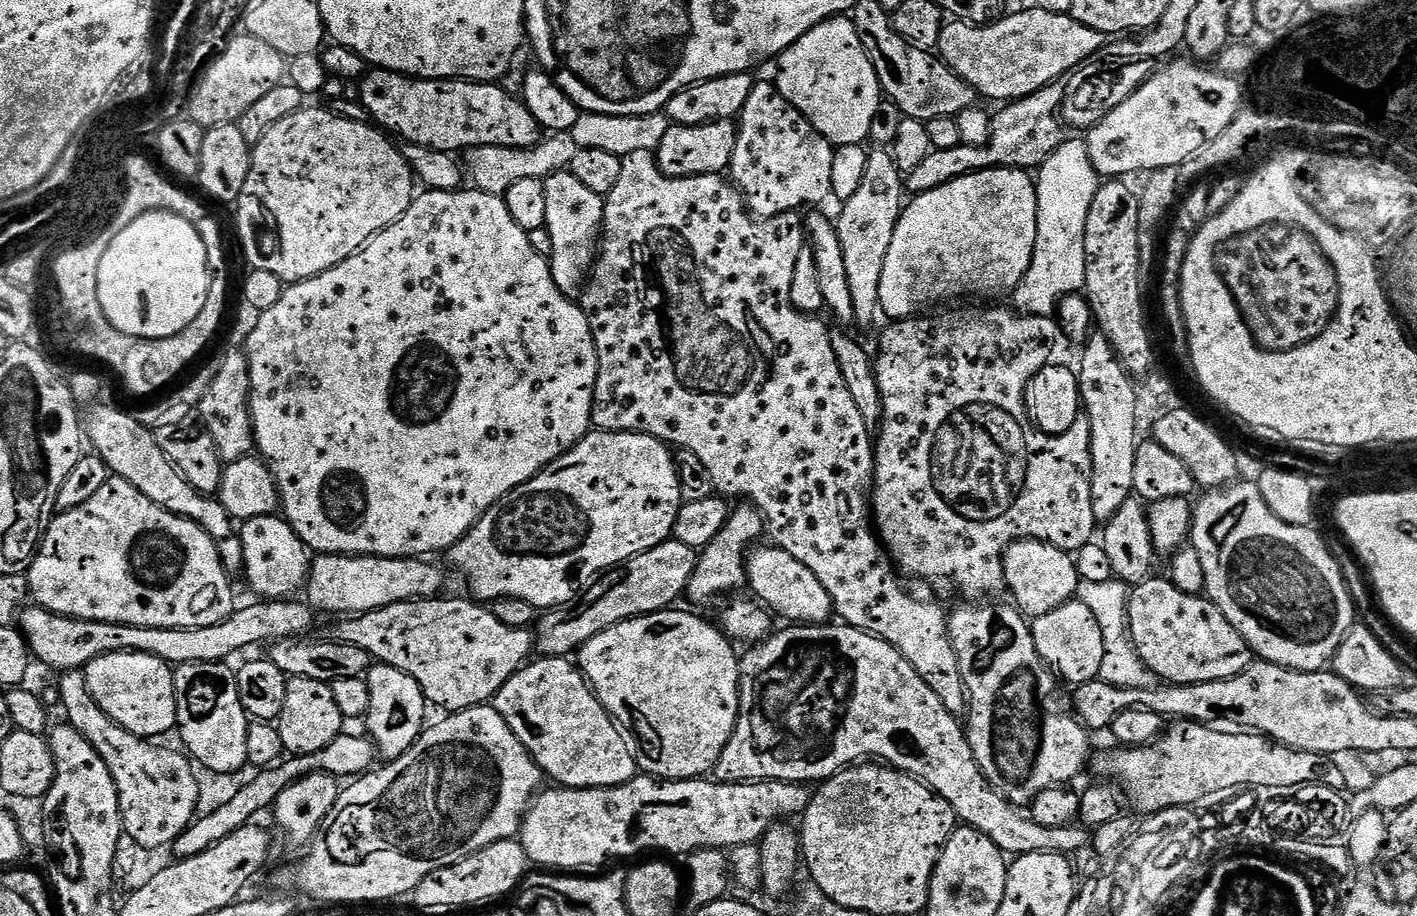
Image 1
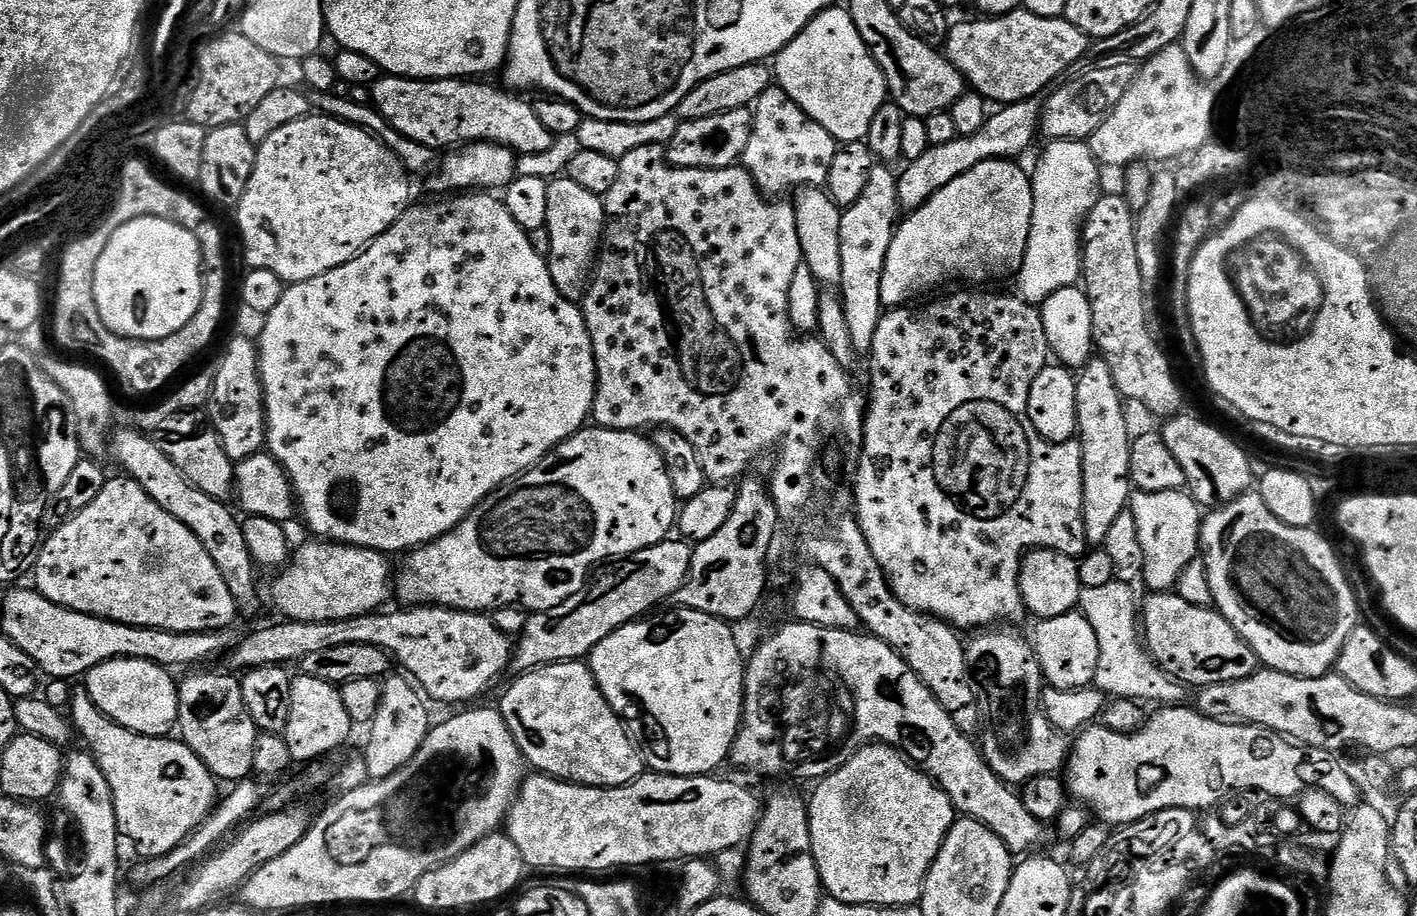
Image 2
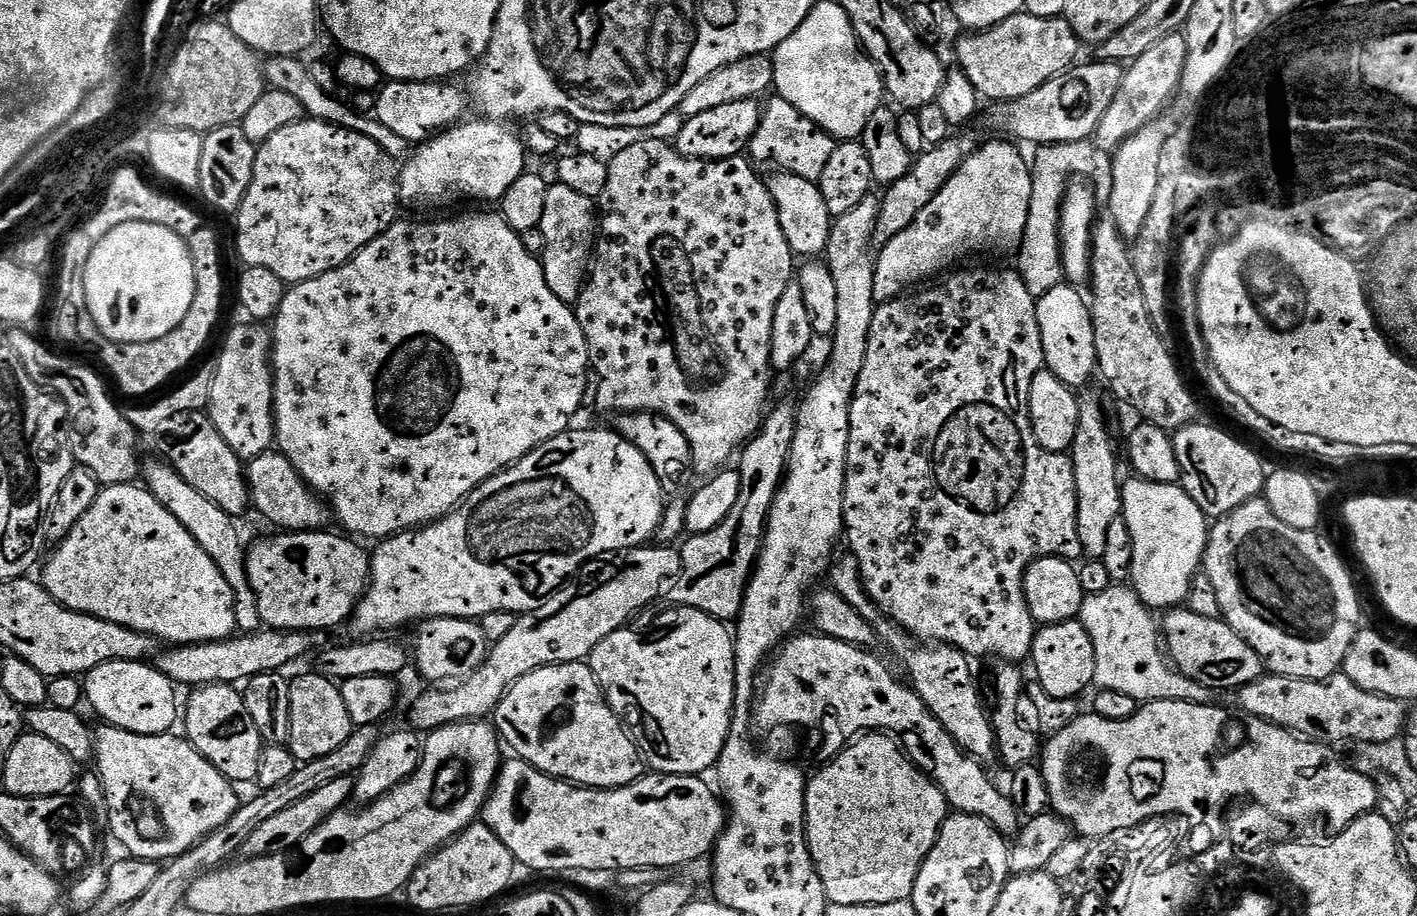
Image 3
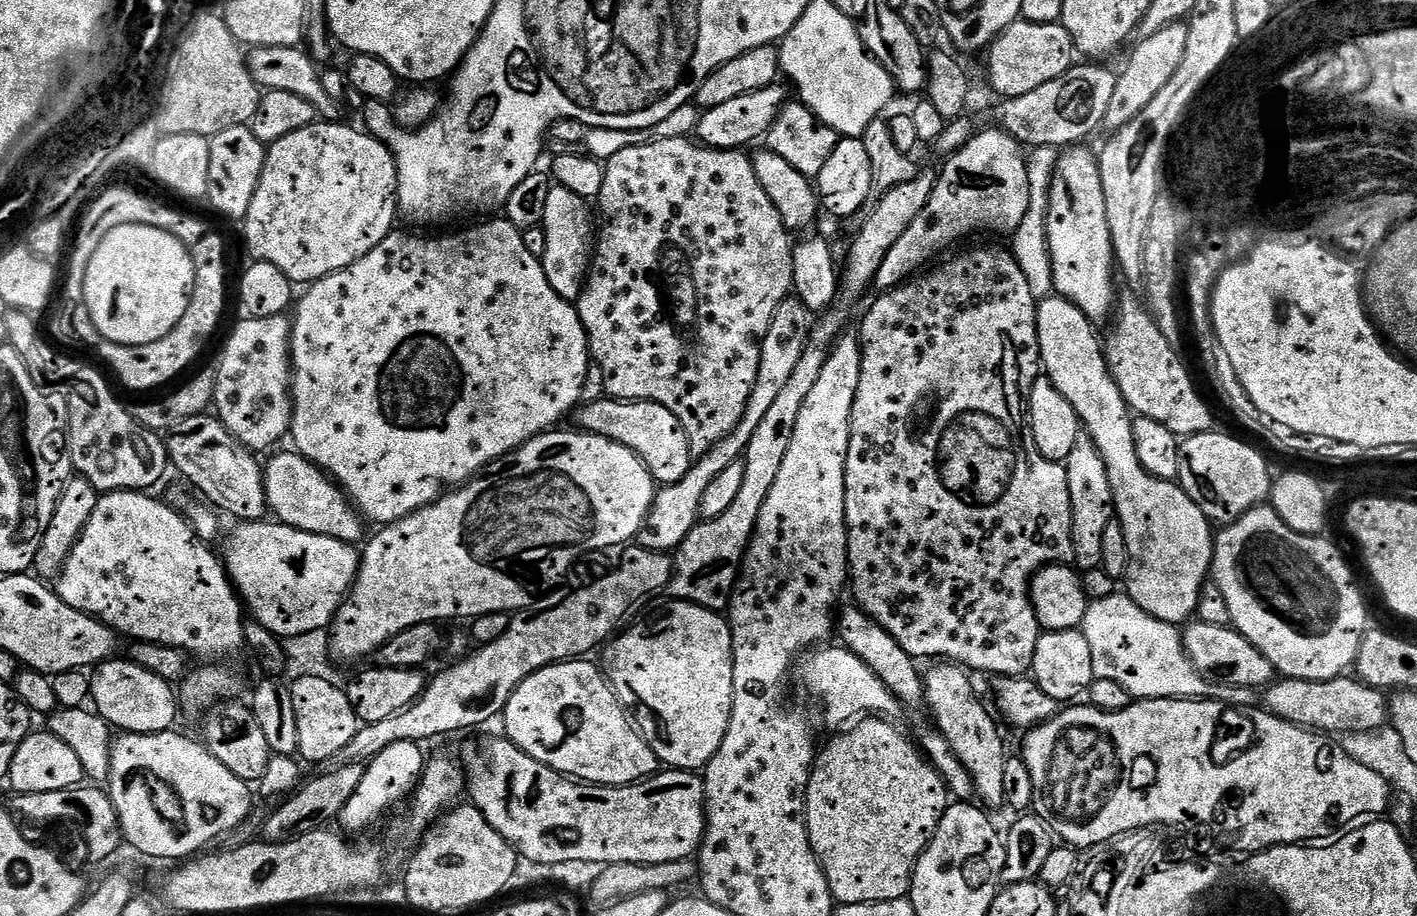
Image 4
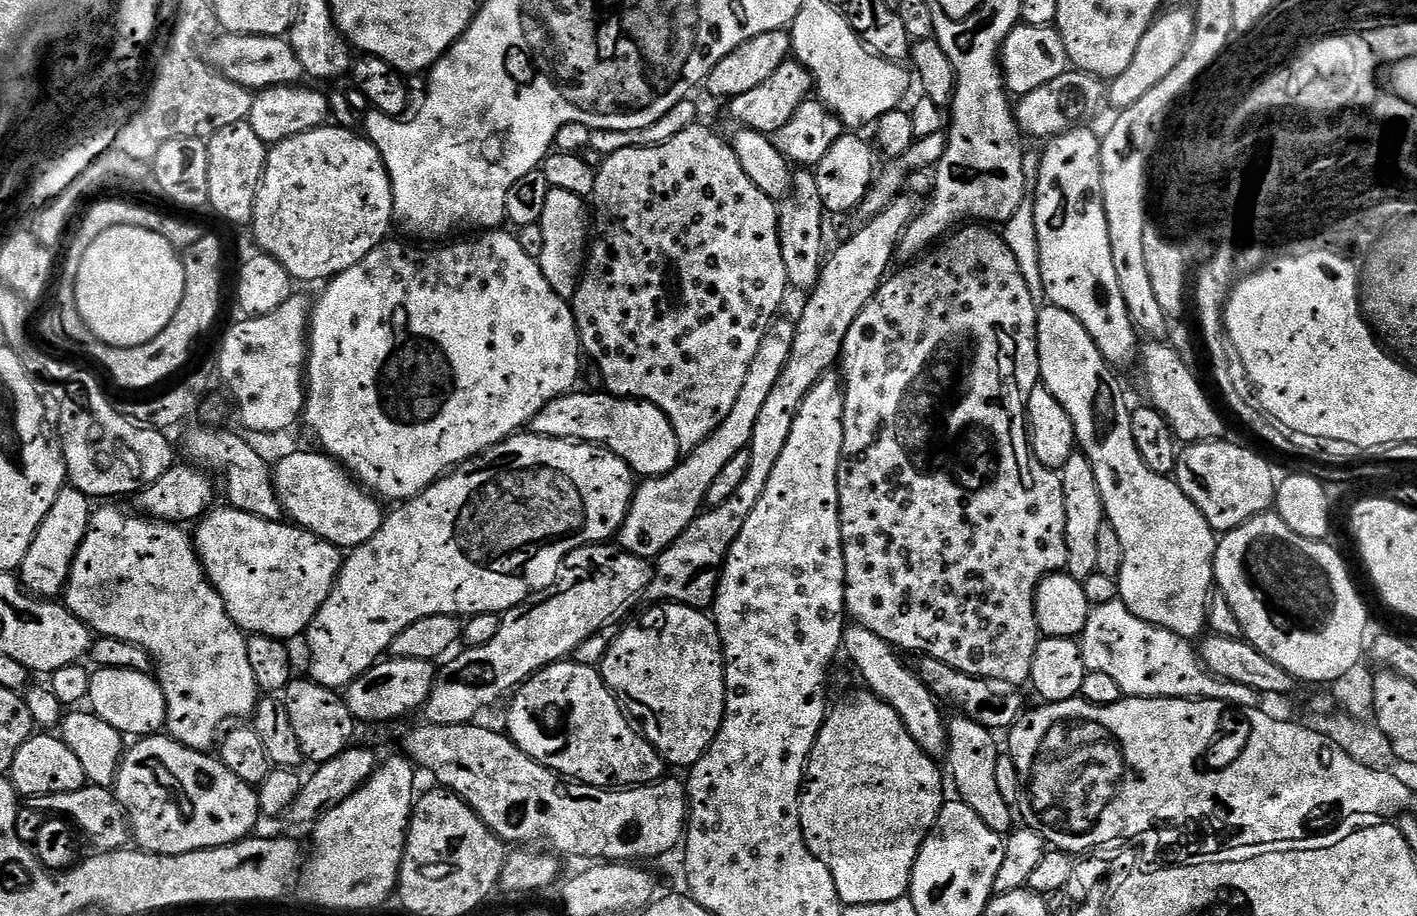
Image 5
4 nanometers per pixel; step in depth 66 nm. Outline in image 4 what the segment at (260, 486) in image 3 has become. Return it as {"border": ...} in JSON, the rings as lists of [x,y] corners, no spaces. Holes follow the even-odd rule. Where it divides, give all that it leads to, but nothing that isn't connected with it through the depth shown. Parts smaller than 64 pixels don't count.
{"border":[[[295,450],[271,456],[267,457],[268,464],[266,460],[263,465],[264,489],[269,513],[279,523],[310,534],[338,538],[347,544],[359,545],[365,539],[365,521],[353,508],[351,500],[345,496],[339,484],[328,473],[316,464],[310,463]]]}

